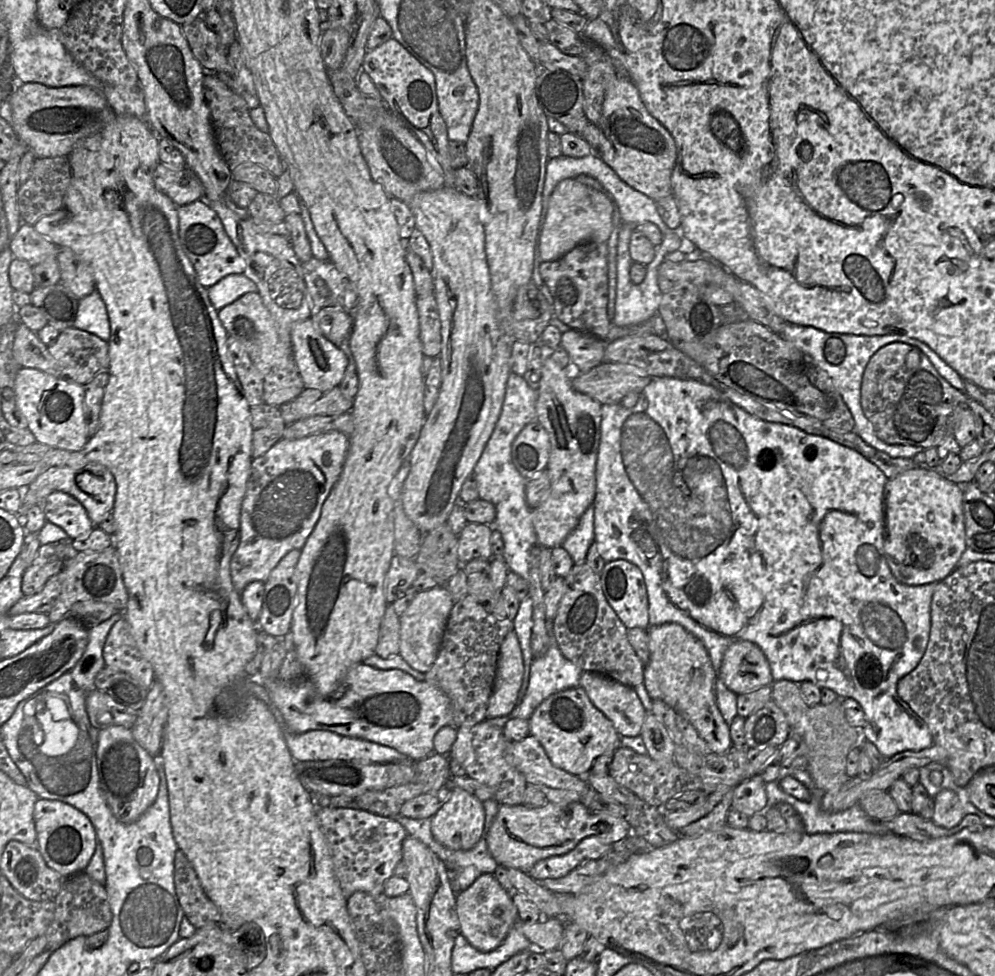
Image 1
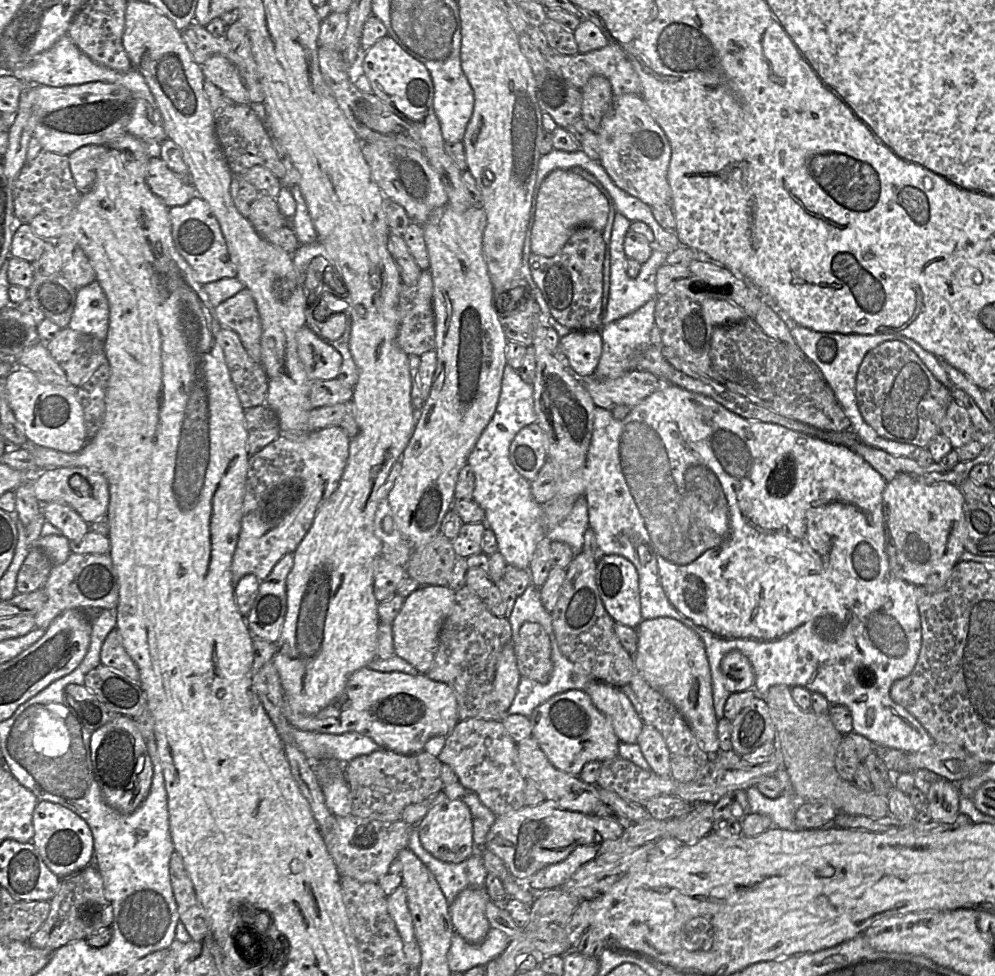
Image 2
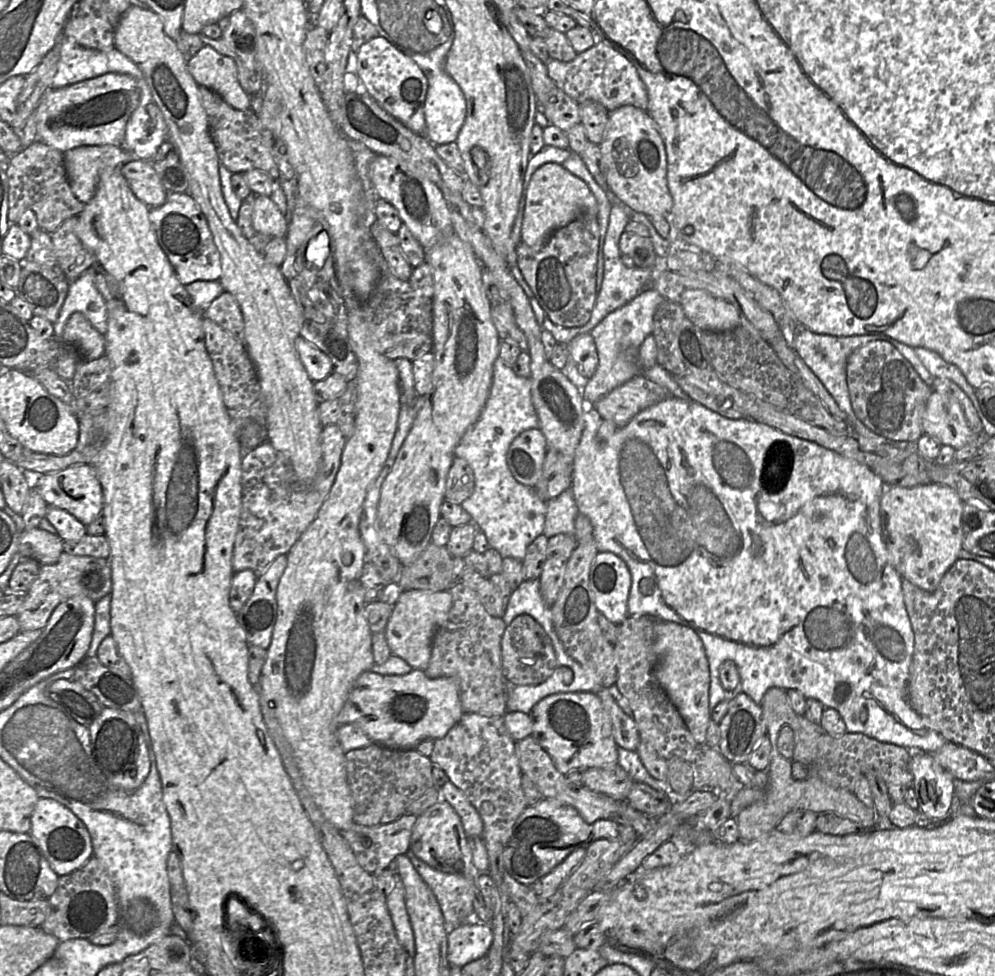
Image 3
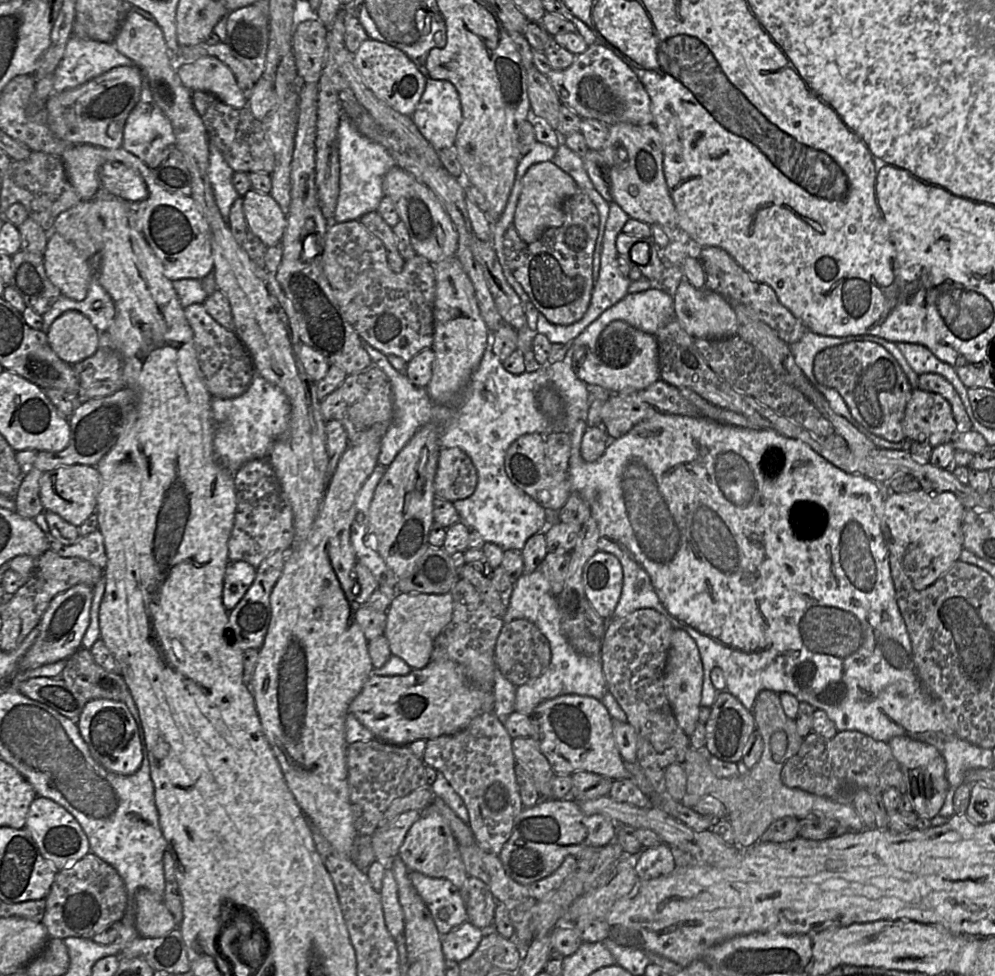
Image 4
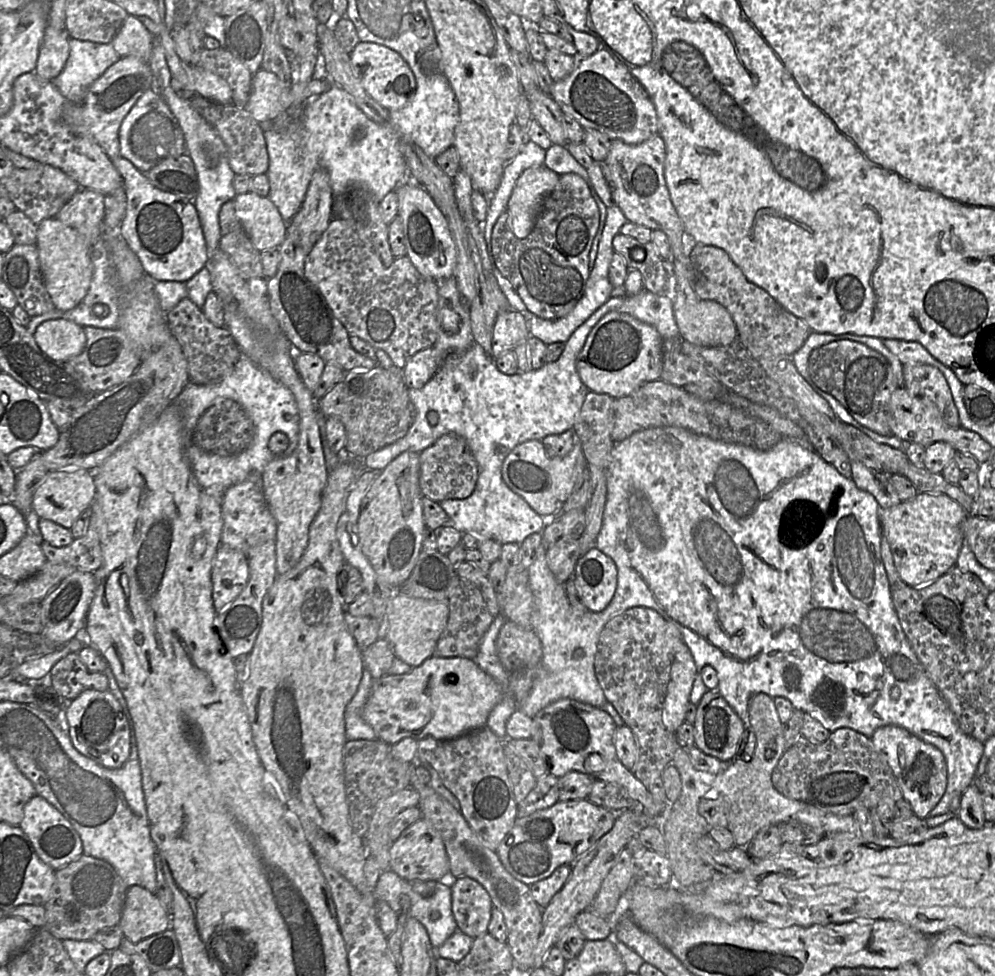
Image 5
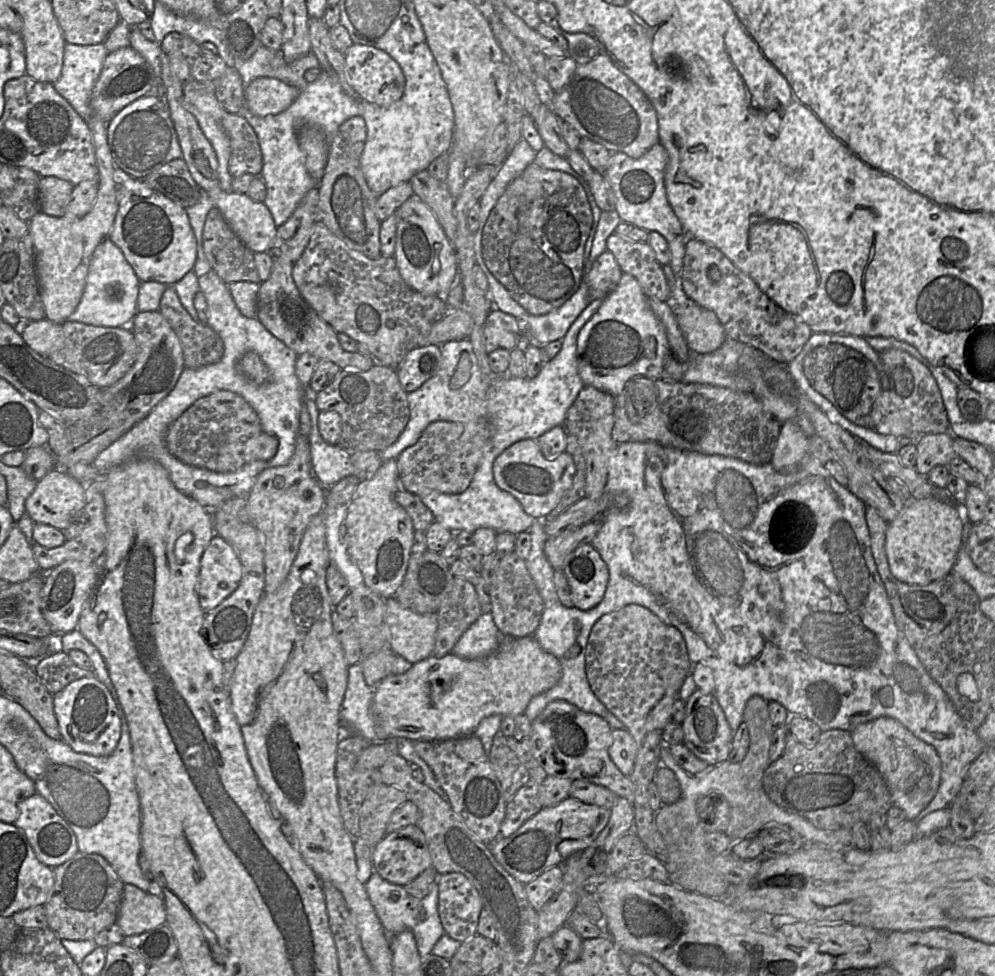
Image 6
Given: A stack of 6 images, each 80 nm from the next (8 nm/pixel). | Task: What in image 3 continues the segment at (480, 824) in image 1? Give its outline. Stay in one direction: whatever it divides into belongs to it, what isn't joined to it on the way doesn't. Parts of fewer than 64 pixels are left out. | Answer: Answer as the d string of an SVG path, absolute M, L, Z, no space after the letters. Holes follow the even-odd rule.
M444 800L417 816L408 853L414 854L429 866L442 872L462 874L467 878L476 878L479 874L472 862L472 852L461 819L451 804Z

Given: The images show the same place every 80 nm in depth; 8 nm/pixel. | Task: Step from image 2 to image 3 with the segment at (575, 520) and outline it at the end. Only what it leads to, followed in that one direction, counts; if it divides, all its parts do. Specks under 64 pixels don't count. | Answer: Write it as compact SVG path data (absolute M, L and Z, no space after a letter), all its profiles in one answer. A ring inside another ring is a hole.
M570 489L546 503L544 532L547 538L557 534L575 535L575 518L579 509Z

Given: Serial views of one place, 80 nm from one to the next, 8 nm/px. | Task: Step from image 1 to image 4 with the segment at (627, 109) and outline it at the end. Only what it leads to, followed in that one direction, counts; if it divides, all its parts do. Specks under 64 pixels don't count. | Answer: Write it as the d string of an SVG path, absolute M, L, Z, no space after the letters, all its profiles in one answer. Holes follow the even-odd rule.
M626 122L609 127L608 137L600 150L605 163L607 176L610 179L612 199L630 218L642 221L648 225L660 225L664 230L674 233L678 231L678 215L674 202L668 191L663 171L663 149L661 136L653 124L633 125Z

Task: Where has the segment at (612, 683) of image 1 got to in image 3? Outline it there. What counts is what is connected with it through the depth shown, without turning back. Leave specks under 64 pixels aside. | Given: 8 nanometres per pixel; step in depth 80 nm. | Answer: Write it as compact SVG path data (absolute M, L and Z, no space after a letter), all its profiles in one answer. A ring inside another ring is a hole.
M607 688L597 692L605 712L612 723L612 730L618 747L637 751L640 736L636 722L632 716L626 714Z

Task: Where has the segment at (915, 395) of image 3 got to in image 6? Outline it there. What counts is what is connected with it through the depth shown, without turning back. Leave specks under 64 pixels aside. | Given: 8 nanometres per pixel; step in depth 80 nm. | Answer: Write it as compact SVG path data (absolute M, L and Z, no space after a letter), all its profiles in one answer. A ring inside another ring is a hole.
M839 343L812 349L804 358L804 373L812 387L852 423L874 429L872 406L881 391L875 364L857 350Z

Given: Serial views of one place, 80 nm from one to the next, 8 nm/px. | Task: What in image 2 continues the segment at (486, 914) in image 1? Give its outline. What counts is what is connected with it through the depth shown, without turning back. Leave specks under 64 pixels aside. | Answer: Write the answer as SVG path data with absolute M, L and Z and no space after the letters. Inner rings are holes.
M483 888L463 890L450 905L455 932L471 944L481 944L491 926L486 916L490 897Z

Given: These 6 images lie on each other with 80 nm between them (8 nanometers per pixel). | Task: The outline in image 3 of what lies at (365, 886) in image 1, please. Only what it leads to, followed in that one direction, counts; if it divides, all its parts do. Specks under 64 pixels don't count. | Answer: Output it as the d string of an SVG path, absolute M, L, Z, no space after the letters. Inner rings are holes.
M408 813L383 825L364 826L353 822L348 829L340 832L353 851L358 864L372 875L378 870L389 868L397 856L409 852L411 834L416 820L416 815Z

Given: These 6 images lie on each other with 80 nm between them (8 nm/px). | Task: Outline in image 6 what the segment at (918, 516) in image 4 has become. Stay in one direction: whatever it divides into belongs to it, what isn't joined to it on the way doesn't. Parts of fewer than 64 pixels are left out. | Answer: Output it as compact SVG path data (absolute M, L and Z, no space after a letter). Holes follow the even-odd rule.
M934 497L907 502L902 513L888 523L886 531L885 550L893 576L907 584L927 585L951 572L962 543L965 521L962 505L945 503Z

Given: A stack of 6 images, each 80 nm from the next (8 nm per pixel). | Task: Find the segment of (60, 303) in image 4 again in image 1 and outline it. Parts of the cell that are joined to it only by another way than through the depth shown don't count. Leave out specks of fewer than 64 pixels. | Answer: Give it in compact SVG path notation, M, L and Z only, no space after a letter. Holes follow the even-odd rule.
M97 289L79 300L74 328L90 332L104 341L109 340L111 328L108 312Z

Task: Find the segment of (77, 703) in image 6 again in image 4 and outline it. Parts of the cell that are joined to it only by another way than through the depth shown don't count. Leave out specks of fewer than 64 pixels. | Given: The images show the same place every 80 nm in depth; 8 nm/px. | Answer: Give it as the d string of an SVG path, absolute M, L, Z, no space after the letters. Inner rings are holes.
M109 699L88 701L80 714L77 726L91 757L106 770L121 775L131 775L140 768L143 760L144 737L142 742L136 722L124 702Z

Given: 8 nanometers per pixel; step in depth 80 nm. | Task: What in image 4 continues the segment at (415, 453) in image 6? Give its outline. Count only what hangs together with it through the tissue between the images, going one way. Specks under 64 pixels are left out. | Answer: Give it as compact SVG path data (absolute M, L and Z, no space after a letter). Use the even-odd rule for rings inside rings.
M441 448L434 479L436 498L454 502L468 498L478 476L470 457L460 448Z

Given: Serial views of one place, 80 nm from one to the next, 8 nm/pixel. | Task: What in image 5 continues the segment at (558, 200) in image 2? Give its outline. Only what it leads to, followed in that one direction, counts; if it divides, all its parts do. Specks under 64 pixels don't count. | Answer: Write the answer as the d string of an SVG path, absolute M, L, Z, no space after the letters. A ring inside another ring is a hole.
M544 164L525 170L518 178L507 204L510 227L518 239L531 233L544 200L557 187L559 178Z

